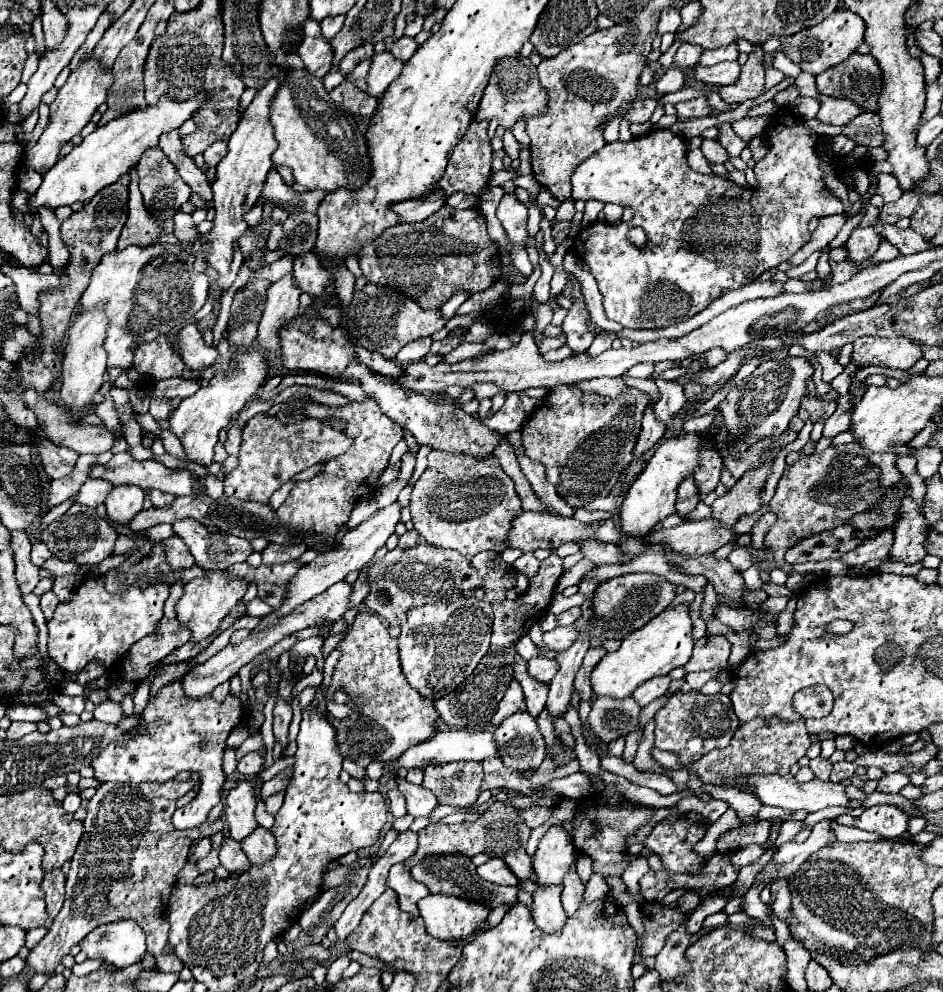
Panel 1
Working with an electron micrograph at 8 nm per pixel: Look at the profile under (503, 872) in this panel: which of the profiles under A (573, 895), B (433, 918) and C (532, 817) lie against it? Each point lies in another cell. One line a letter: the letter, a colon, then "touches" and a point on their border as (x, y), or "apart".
A: apart
B: apart
C: apart

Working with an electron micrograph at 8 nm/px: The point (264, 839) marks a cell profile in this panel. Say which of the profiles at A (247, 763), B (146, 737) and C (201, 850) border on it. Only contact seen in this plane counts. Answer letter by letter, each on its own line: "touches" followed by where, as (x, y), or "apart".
A: apart
B: apart
C: apart

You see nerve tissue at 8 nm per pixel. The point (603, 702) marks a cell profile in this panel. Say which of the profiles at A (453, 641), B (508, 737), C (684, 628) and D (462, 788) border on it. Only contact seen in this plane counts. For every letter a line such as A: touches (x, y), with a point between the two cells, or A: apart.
A: apart
B: apart
C: touches (612, 696)
D: apart

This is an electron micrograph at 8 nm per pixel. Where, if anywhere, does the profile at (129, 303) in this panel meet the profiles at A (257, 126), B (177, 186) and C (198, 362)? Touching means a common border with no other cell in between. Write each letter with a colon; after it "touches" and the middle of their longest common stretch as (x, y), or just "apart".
A: touches (194, 263)
B: apart
C: touches (183, 328)

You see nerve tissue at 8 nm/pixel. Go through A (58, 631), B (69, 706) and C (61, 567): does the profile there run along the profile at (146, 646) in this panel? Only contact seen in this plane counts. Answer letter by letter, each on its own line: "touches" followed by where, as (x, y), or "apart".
A: touches (147, 635)
B: apart
C: apart

